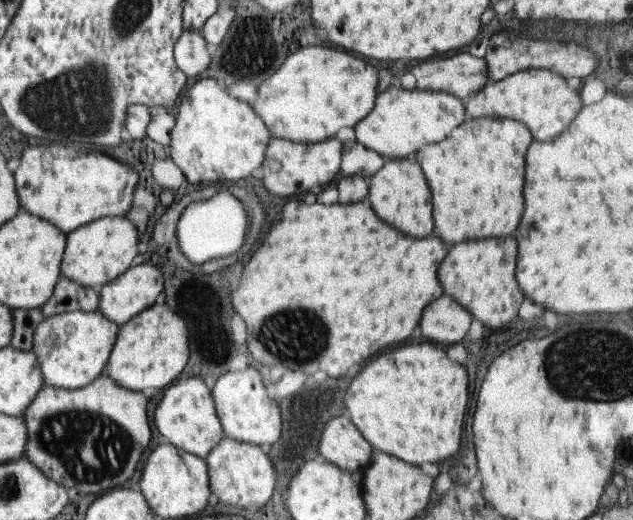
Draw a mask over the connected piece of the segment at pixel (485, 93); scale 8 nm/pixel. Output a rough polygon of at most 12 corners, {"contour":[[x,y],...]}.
{"contour":[[549,69],[489,81],[467,118],[519,121],[536,141],[559,136],[584,107]]}

